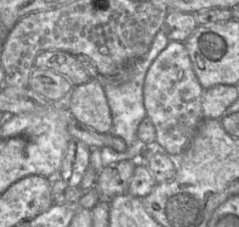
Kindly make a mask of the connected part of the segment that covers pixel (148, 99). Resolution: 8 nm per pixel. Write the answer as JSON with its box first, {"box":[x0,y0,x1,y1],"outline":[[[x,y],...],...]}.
{"box":[143,41,204,158],"outline":[[[169,41],[146,73],[143,99],[146,116],[156,131],[157,148],[172,158],[179,158],[186,150],[204,120],[202,110],[204,91],[193,70],[185,44],[180,41]]]}

